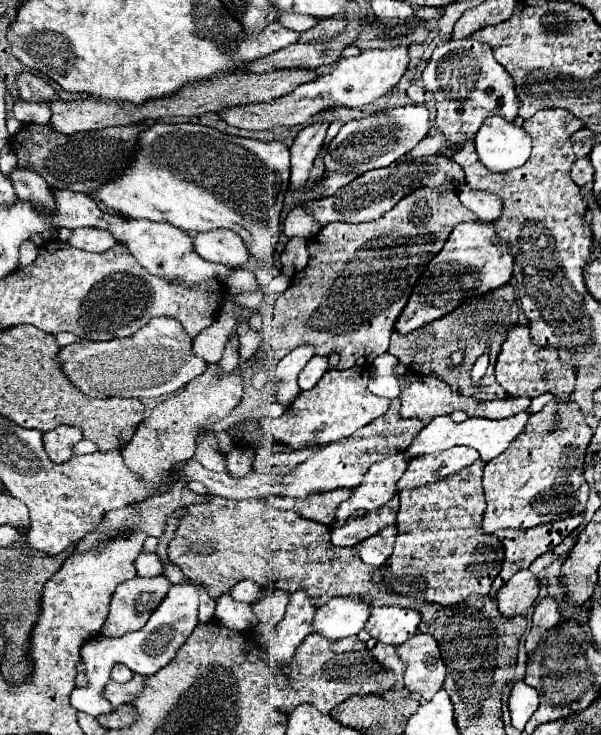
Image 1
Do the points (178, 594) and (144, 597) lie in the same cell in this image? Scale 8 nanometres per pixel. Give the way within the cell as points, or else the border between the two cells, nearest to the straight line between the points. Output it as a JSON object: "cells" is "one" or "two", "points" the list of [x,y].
{"cells":"two","points":[[100,634],[105,637],[117,638],[142,629],[147,624],[153,611],[159,606],[165,595],[168,594],[169,587],[172,584]]}

